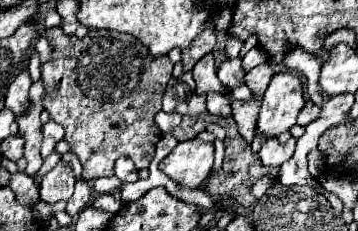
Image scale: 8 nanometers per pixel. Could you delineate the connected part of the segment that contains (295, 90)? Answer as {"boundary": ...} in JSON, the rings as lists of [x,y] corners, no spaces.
{"boundary":[[[276,73],[262,97],[258,129],[266,137],[278,137],[296,125],[298,111],[304,107],[302,81],[292,73]]]}

